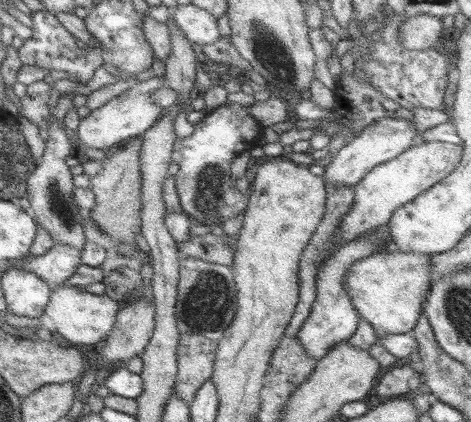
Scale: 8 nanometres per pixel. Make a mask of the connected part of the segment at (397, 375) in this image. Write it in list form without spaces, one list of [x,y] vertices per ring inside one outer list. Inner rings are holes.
[[[402,365],[385,373],[372,392],[385,399],[400,398],[410,392],[418,391],[422,386],[422,374],[417,372],[418,366]]]

